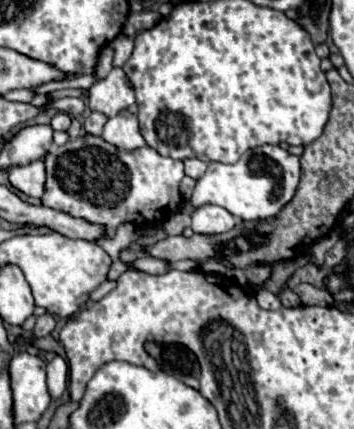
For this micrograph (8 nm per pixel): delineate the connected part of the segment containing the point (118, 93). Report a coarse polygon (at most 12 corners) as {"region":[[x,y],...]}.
{"region":[[123,68],[89,88],[89,108],[117,116],[135,104]]}

